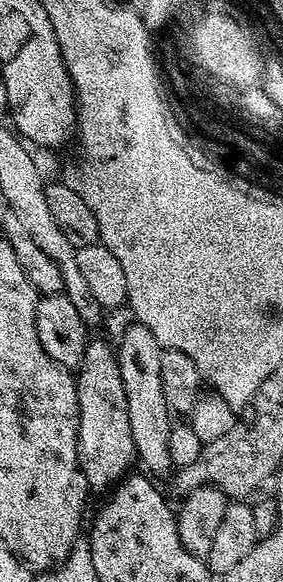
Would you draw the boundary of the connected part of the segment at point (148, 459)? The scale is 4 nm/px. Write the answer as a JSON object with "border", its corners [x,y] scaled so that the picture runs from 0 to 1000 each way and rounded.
{"border":[[[459,555],[435,569],[431,581],[410,586],[424,651],[438,658],[438,686],[452,686],[452,727],[466,727],[466,761],[481,761],[484,790],[519,806],[505,808],[548,821],[604,811],[608,782],[594,782],[594,754],[608,749],[608,734],[618,729],[608,706],[580,686],[580,665],[565,665],[572,603],[572,593],[551,589],[551,576],[537,576],[523,562],[484,555]]]}

